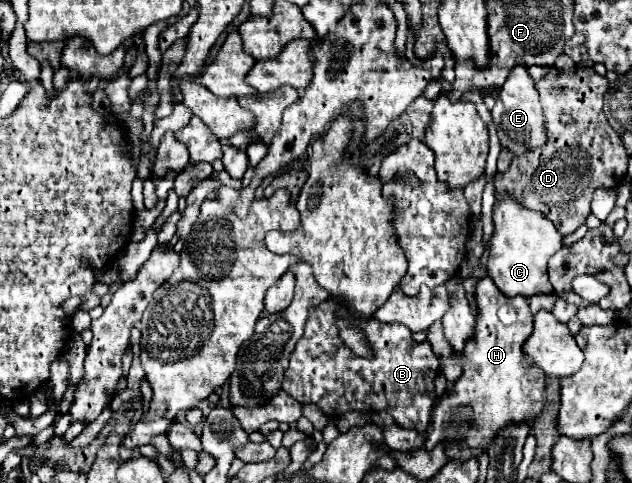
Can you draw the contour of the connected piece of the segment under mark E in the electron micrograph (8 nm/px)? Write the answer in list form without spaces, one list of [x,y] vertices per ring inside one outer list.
[[[518,62],[512,68],[506,84],[498,92],[496,106],[492,110],[492,118],[494,118],[494,124],[498,128],[500,144],[504,148],[508,148],[514,156],[520,156],[532,148],[544,146],[546,136],[544,136],[544,116],[542,116],[540,96],[538,96],[534,80],[528,74],[528,66],[524,62]]]

